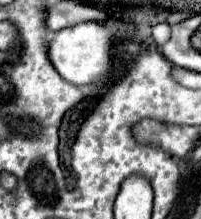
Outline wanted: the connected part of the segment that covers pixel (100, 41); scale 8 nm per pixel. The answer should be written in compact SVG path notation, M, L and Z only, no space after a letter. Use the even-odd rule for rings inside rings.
M87 22L87 24L77 24L71 28L63 28L55 34L51 34L49 42L49 56L57 72L71 84L75 86L89 86L89 84L99 84L103 82L111 68L113 68L113 44L111 44L113 32L101 24L101 22Z

